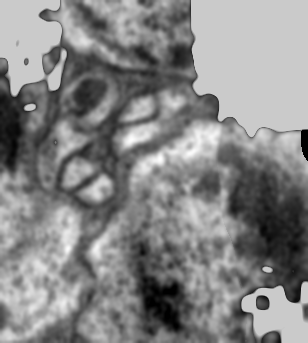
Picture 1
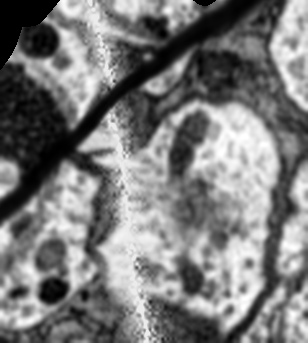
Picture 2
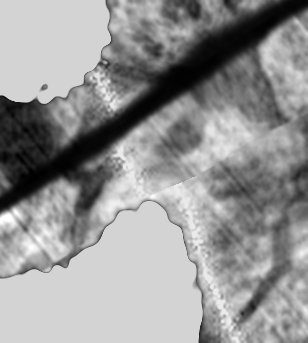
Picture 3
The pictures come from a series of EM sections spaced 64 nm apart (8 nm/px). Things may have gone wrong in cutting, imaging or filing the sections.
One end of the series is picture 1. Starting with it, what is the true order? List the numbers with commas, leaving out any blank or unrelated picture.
1, 3, 2

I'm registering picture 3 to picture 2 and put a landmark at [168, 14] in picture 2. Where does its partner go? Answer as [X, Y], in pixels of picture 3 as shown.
[164, 40]

